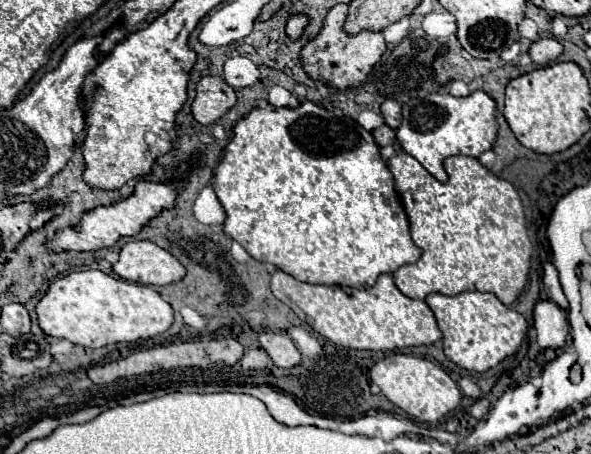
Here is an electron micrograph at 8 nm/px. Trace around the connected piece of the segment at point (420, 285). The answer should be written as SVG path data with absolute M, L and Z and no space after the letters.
M401 152L387 160L387 168L395 180L395 192L405 208L413 242L421 248L421 258L413 264L405 264L393 272L395 286L409 298L425 298L431 292L459 294L463 290L479 290L495 294L505 306L511 306L523 286L527 284L531 242L525 228L525 214L517 190L507 180L493 176L477 158L449 156L447 158L447 184L437 182L413 156Z

